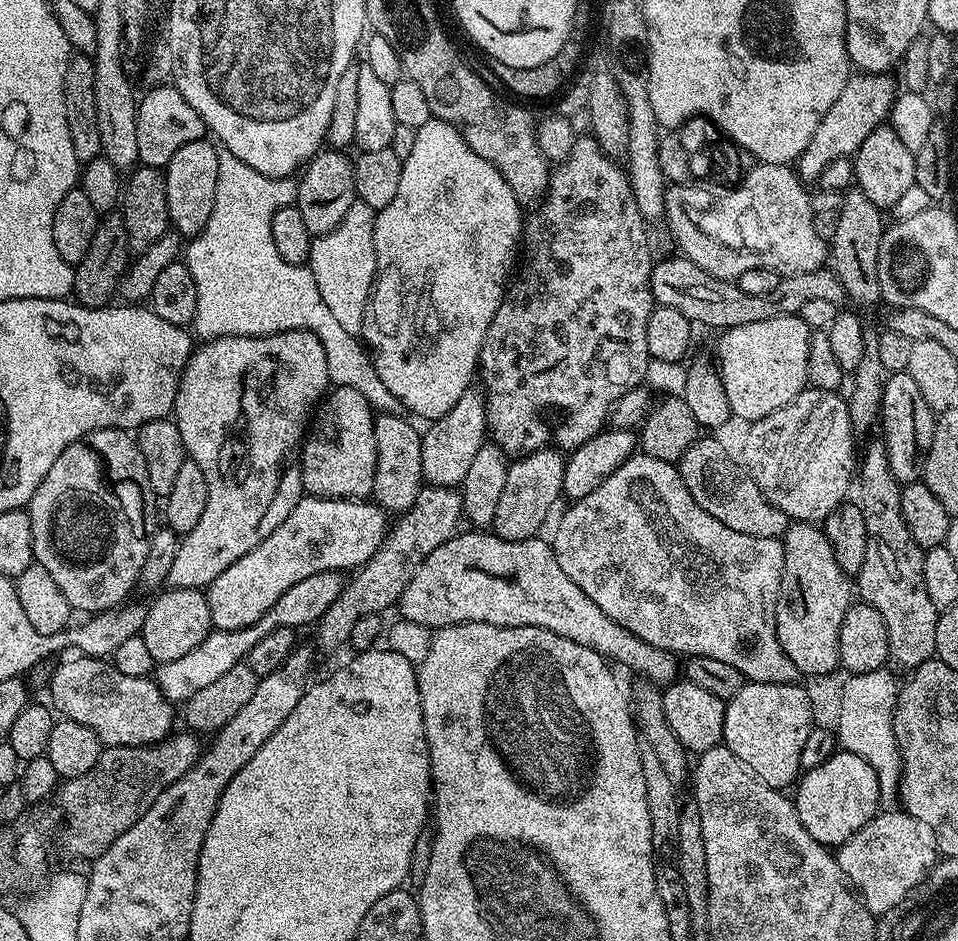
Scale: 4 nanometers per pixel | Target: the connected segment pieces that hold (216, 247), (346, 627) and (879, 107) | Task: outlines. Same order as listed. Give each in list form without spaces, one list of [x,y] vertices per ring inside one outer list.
[[[218,147],[218,190],[214,190],[214,210],[210,214],[210,222],[194,237],[191,237],[186,248],[186,263],[194,278],[194,286],[198,292],[197,306],[191,327],[196,328],[195,335],[201,341],[216,340],[220,336],[269,336],[290,330],[306,330],[316,335],[326,350],[328,359],[328,378],[335,387],[358,390],[362,398],[371,404],[377,413],[387,416],[402,416],[406,410],[390,390],[386,390],[382,378],[378,378],[378,370],[374,366],[371,355],[366,351],[360,336],[350,334],[334,319],[334,314],[322,302],[322,294],[318,294],[318,282],[314,282],[314,274],[303,264],[291,264],[278,254],[274,246],[274,238],[270,234],[270,222],[280,208],[290,208],[296,202],[295,179],[283,176],[270,178],[266,174],[258,174],[246,162],[234,158],[230,150]]]
[[[428,484],[418,494],[414,506],[408,512],[399,513],[400,520],[391,525],[388,535],[385,536],[382,546],[376,551],[363,566],[355,569],[353,580],[345,583],[344,589],[338,598],[322,614],[322,618],[315,625],[316,636],[328,648],[336,648],[347,641],[350,630],[354,630],[355,623],[367,616],[380,616],[388,607],[395,605],[400,599],[402,590],[410,586],[410,578],[446,542],[451,536],[456,535],[462,524],[464,515],[464,502],[456,488],[443,488],[437,484]]]
[[[883,72],[849,75],[846,86],[842,86],[842,94],[838,94],[838,102],[834,102],[834,106],[830,106],[830,110],[826,110],[826,118],[822,118],[818,130],[814,130],[814,138],[810,138],[810,146],[806,146],[806,150],[801,154],[799,160],[795,161],[794,168],[801,180],[819,181],[822,170],[826,170],[826,166],[830,166],[830,162],[834,162],[839,156],[855,157],[858,146],[862,146],[862,142],[866,142],[867,136],[874,134],[874,130],[881,127],[888,119],[888,111],[892,108],[898,95],[898,84],[896,88],[892,78],[891,75]]]

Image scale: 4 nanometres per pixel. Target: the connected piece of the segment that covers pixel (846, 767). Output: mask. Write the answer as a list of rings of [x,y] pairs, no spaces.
[[[838,750],[833,756],[826,758],[826,762],[822,762],[822,766],[807,769],[799,777],[794,791],[796,791],[796,796],[794,795],[796,813],[802,826],[806,826],[806,830],[810,830],[810,838],[814,838],[819,844],[825,846],[844,844],[881,811],[878,774],[874,774],[874,766],[870,766],[870,762],[866,762],[866,758],[858,758],[858,754],[853,752]]]

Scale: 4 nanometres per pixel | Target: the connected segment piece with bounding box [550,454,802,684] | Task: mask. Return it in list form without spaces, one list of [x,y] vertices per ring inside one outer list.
[[[633,454],[626,462],[622,462],[622,466],[618,466],[618,470],[614,470],[614,474],[610,474],[610,478],[606,478],[606,482],[602,482],[602,486],[586,494],[586,498],[569,503],[567,506],[569,508],[565,510],[564,517],[556,524],[556,533],[550,536],[552,549],[558,558],[558,566],[562,566],[563,572],[575,584],[582,586],[582,590],[586,590],[590,602],[595,602],[598,610],[602,610],[602,614],[614,618],[618,626],[626,626],[626,630],[642,638],[642,642],[650,642],[652,646],[683,654],[685,657],[718,658],[718,662],[734,666],[734,670],[744,675],[745,681],[753,684],[762,682],[794,684],[801,679],[802,673],[782,650],[776,633],[776,603],[784,565],[784,545],[780,540],[750,538],[750,534],[738,534],[738,530],[730,530],[730,526],[718,522],[718,518],[706,514],[706,510],[702,510],[702,506],[694,502],[690,490],[686,490],[686,482],[682,482],[676,464],[667,464],[658,458],[650,458],[643,454]]]

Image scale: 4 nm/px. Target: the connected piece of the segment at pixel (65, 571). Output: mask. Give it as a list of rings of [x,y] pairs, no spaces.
[[[99,428],[82,438],[78,438],[78,442],[66,446],[66,450],[62,450],[62,454],[58,454],[58,462],[54,462],[54,466],[50,466],[46,478],[42,478],[38,490],[34,490],[34,494],[26,506],[26,511],[30,518],[30,530],[32,531],[32,559],[35,563],[46,566],[46,570],[50,570],[54,582],[58,582],[58,590],[62,590],[62,594],[66,594],[66,602],[77,613],[95,614],[105,612],[108,608],[115,608],[125,603],[131,597],[128,595],[131,594],[132,587],[134,589],[137,587],[142,562],[146,562],[148,537],[150,535],[148,507],[152,503],[154,503],[154,497],[150,490],[150,478],[146,478],[146,462],[142,462],[140,448],[127,431],[118,428]]]

